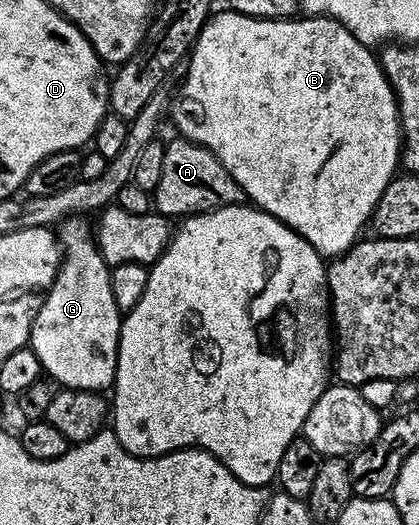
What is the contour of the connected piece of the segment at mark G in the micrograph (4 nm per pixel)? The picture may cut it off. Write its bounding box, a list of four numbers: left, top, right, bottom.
[28,217,124,393]

